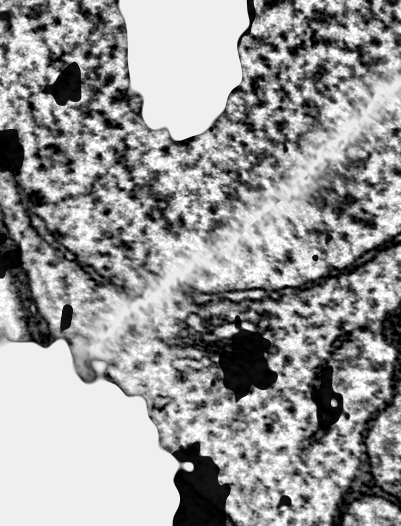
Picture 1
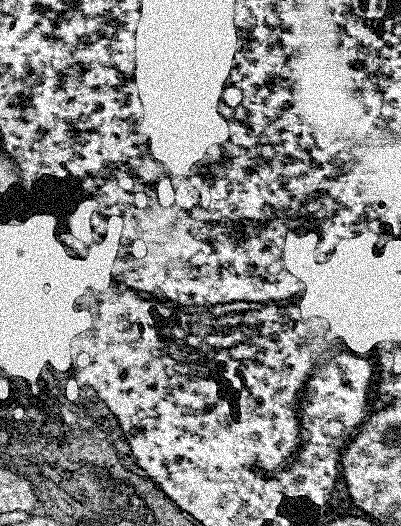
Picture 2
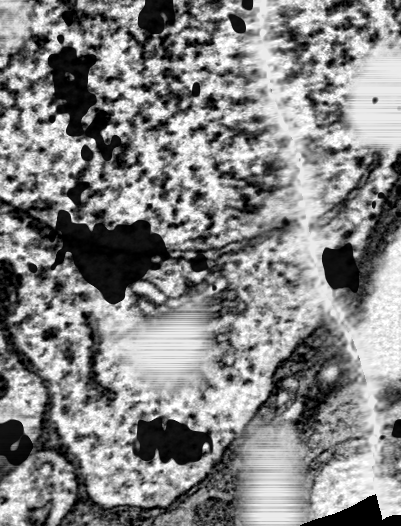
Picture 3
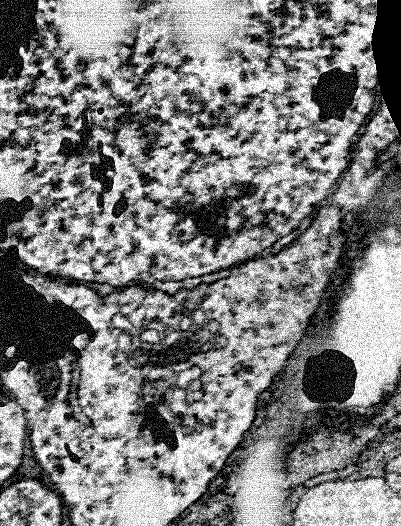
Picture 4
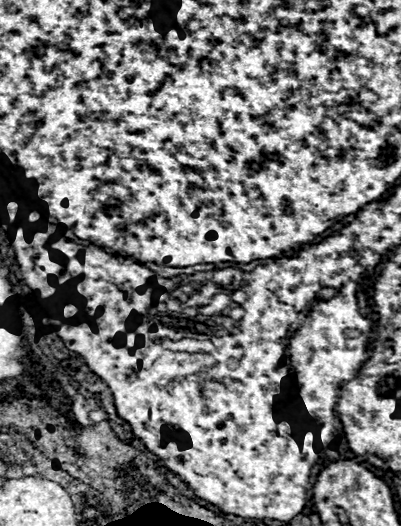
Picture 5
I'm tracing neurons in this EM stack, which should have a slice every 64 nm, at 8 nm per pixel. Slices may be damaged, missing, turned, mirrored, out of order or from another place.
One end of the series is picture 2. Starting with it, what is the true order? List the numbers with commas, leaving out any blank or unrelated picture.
2, 1, 5, 3, 4

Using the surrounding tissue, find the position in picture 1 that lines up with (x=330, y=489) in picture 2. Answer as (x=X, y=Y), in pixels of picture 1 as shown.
(x=353, y=470)

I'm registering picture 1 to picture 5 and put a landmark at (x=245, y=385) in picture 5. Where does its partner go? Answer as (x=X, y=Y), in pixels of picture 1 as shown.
(x=273, y=417)

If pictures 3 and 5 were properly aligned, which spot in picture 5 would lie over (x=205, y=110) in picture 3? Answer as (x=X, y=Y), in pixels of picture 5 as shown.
(x=163, y=128)

